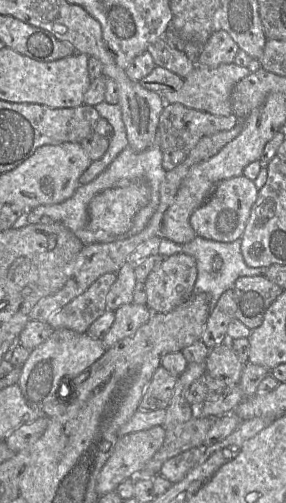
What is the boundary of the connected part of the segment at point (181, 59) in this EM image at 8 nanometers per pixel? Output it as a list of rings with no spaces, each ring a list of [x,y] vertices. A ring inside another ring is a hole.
[[[164,37],[150,43],[146,51],[151,54],[157,66],[166,68],[182,78],[185,78],[197,64],[184,52],[169,44]]]

